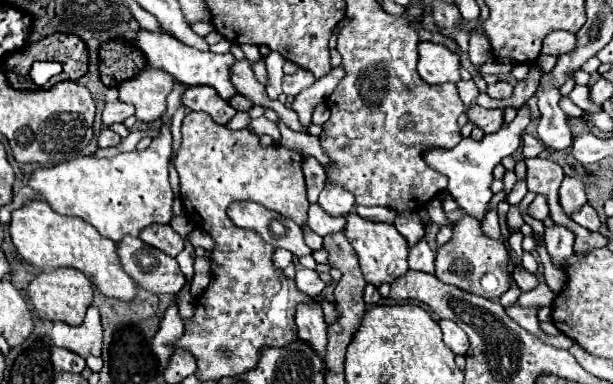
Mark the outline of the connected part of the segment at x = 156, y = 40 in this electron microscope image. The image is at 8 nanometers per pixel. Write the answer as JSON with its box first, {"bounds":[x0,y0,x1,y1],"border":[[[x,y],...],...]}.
{"bounds":[133,30,237,100],"border":[[[139,30],[137,38],[133,42],[145,54],[151,68],[161,68],[161,70],[169,72],[175,80],[179,80],[179,82],[183,82],[187,86],[213,86],[223,100],[231,100],[237,94],[237,90],[235,90],[235,86],[231,82],[231,74],[233,74],[231,68],[233,68],[233,64],[237,60],[235,60],[235,56],[231,52],[227,52],[227,54],[201,52],[201,50],[195,50],[195,48],[175,40],[169,34],[147,32],[147,30]]]}

